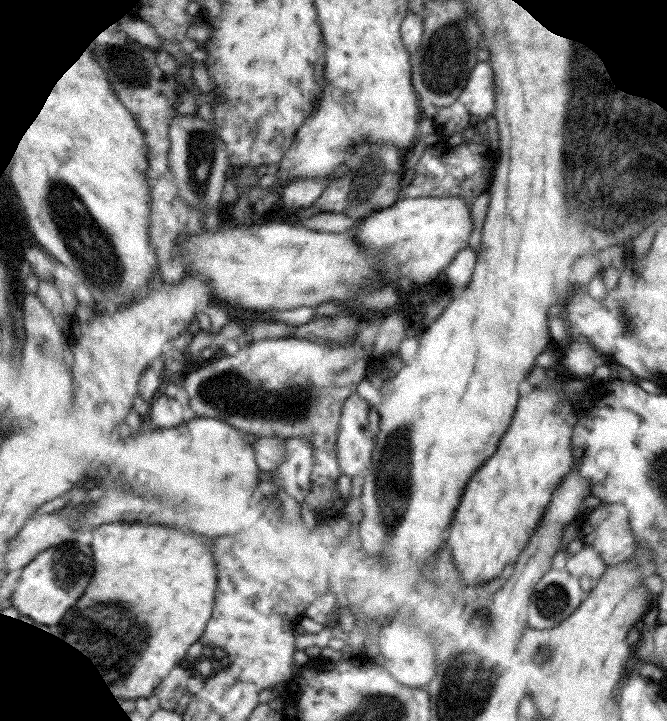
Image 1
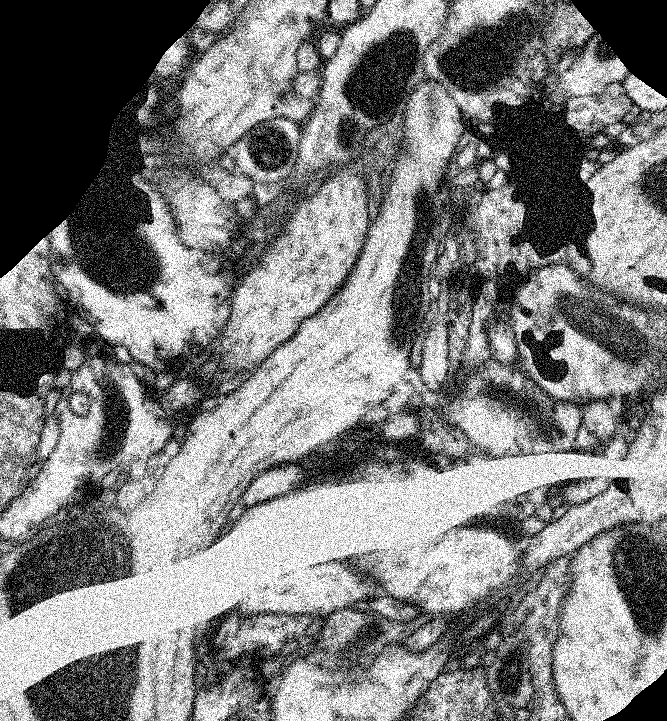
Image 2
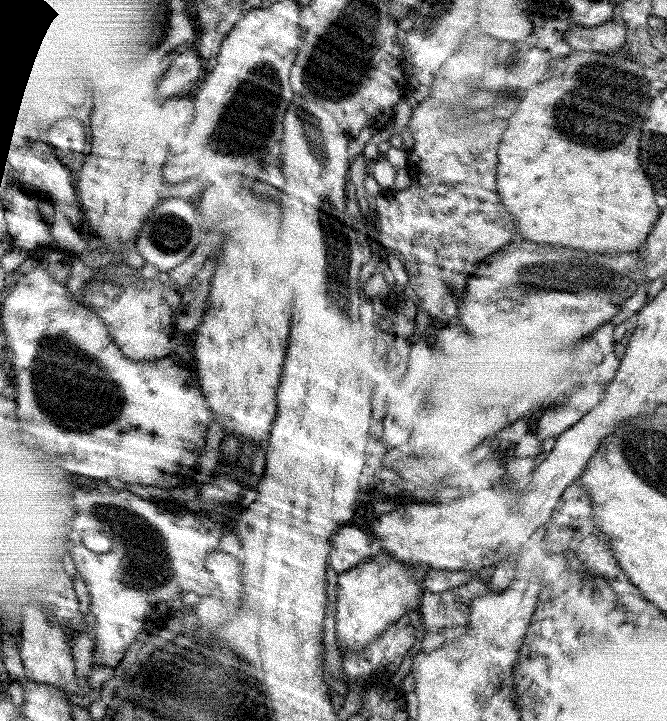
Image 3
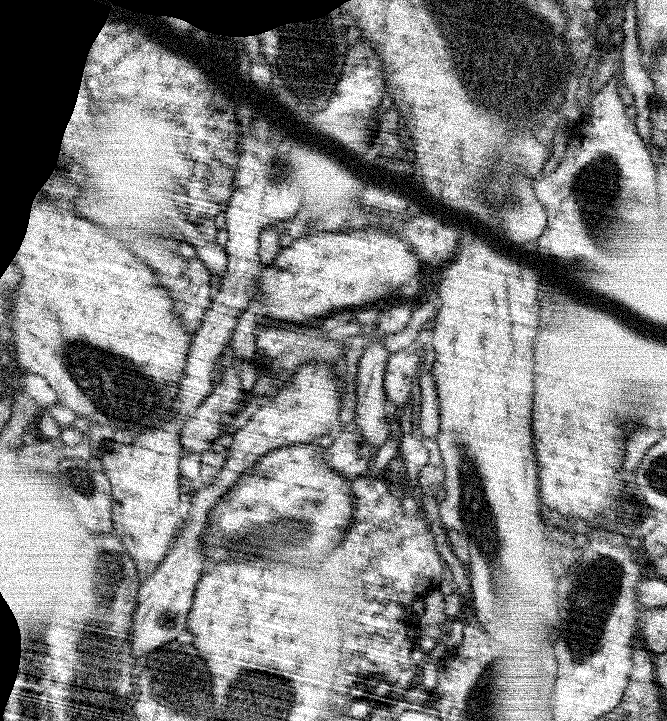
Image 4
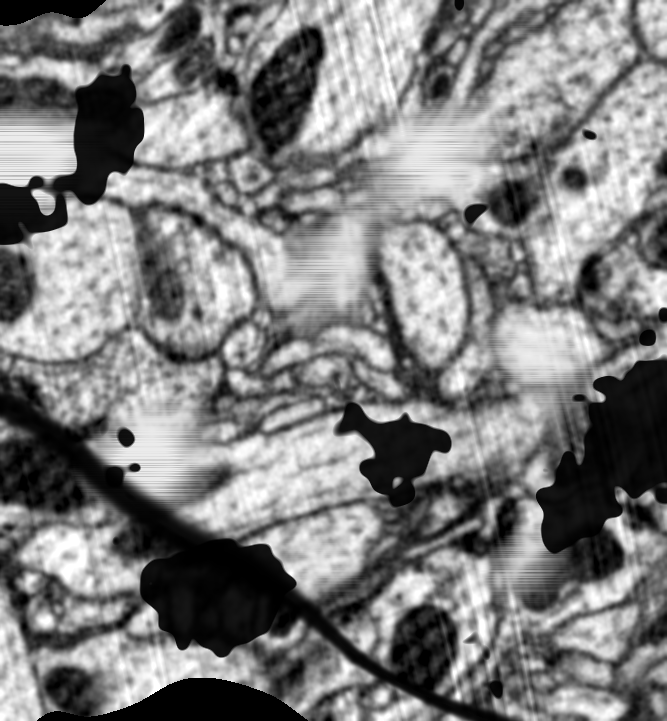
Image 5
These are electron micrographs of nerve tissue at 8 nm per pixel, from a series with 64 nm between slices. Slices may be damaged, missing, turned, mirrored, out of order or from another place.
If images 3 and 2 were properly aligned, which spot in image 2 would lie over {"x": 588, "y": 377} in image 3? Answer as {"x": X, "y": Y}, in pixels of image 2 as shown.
{"x": 601, "y": 446}

